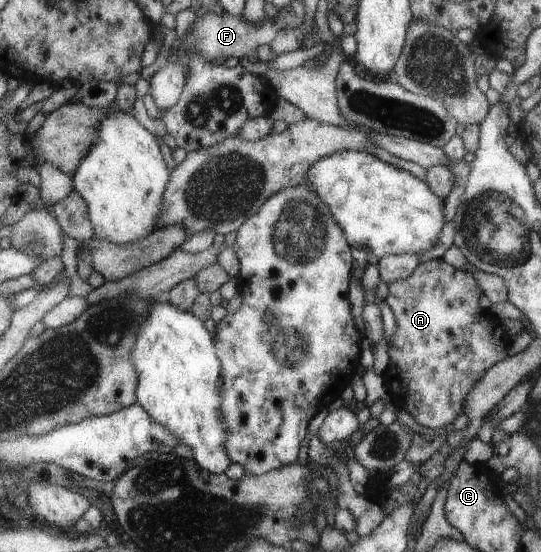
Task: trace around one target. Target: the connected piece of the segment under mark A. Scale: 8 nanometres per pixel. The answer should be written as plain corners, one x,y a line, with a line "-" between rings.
431,259
415,266
413,274
402,280
394,280
388,282
388,296
386,296
386,304
394,314
395,329
391,338
388,340
388,360
389,364
385,372
380,376
384,388
393,397
393,402
397,407
408,412
418,424
428,429
440,429
446,424
452,423
463,409
463,401
466,399
468,392
472,391
475,384
479,381
480,376
484,375
489,367
495,367
500,360
508,359
508,348
512,348
512,336
508,336
508,332
503,330
501,322
496,315
488,309
484,308
484,304
480,304
480,300
484,300
484,292
479,288
478,282
470,272
456,270
438,259

